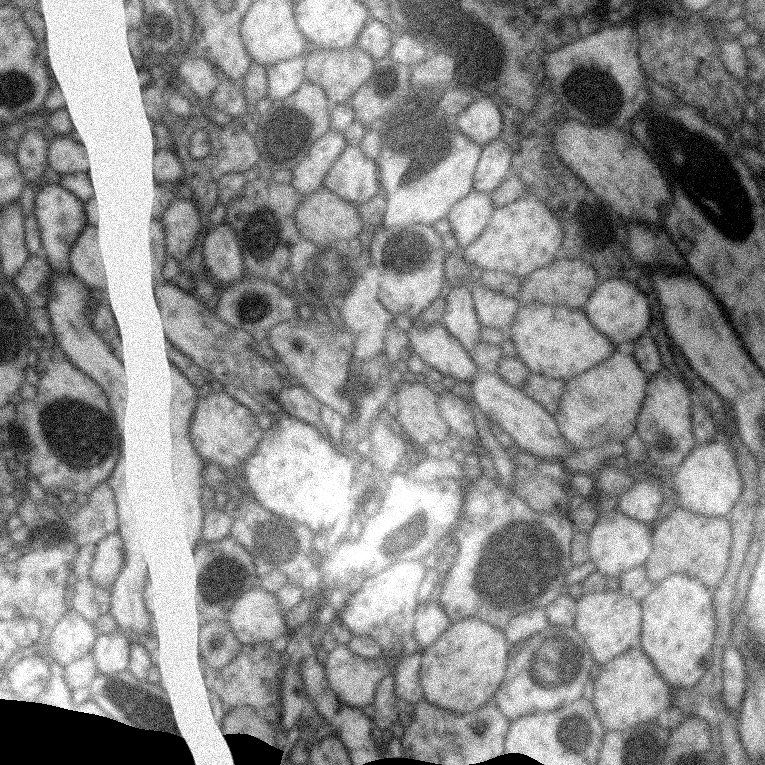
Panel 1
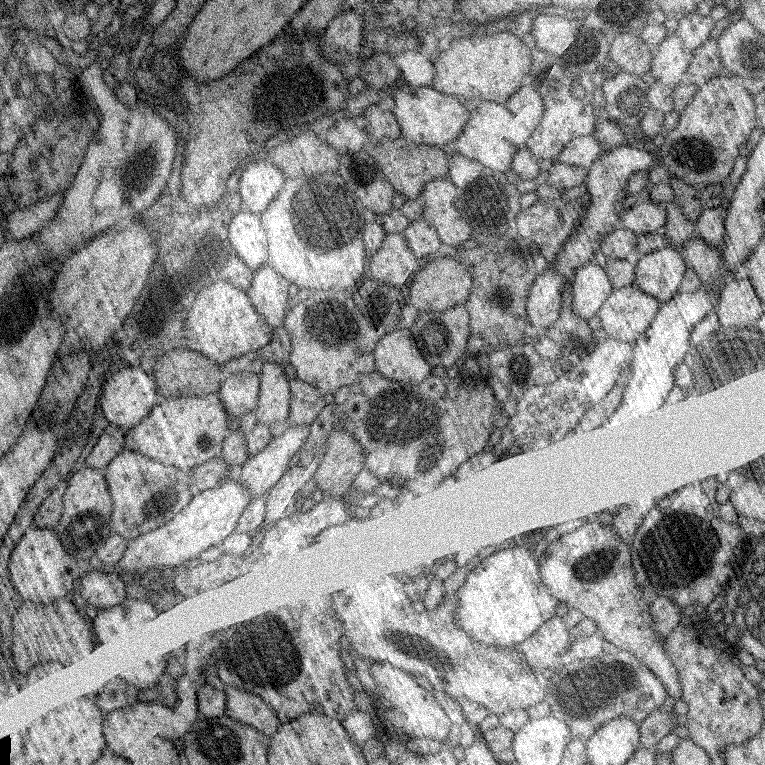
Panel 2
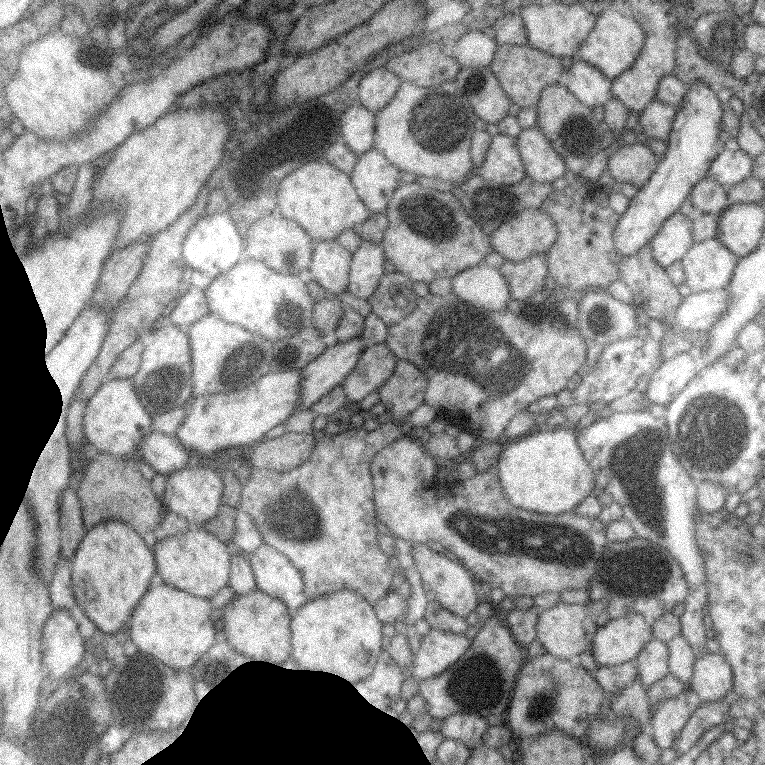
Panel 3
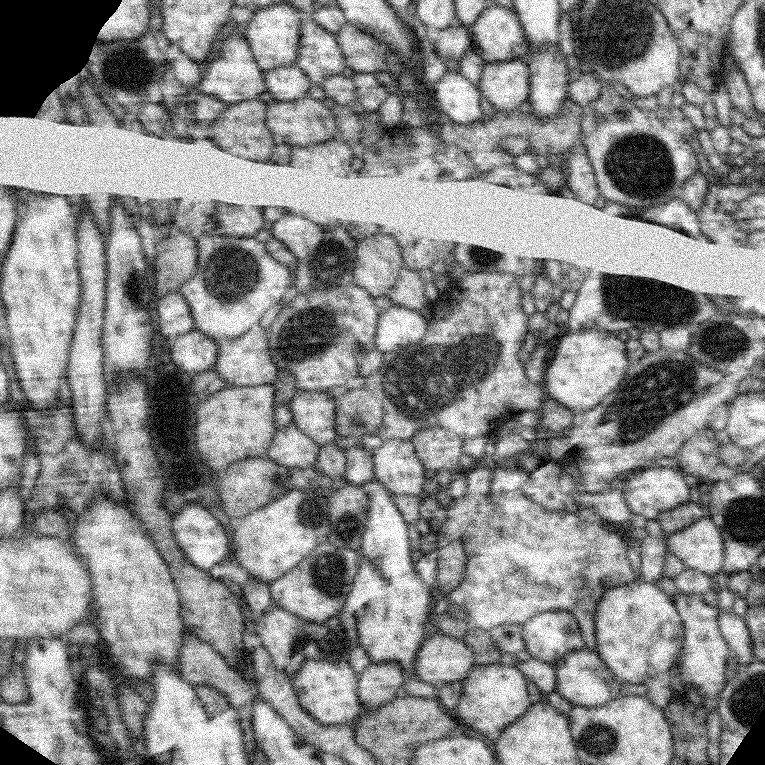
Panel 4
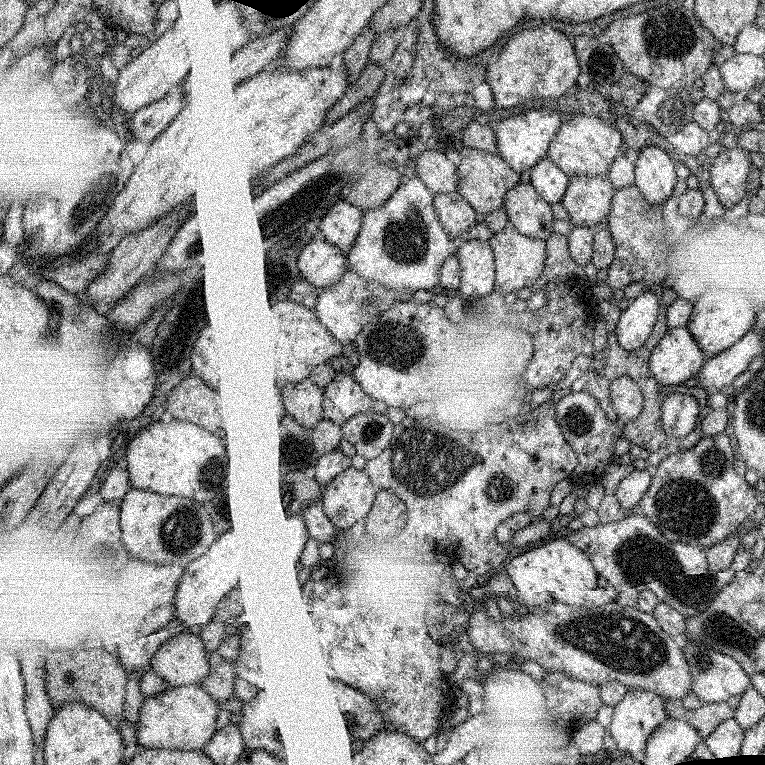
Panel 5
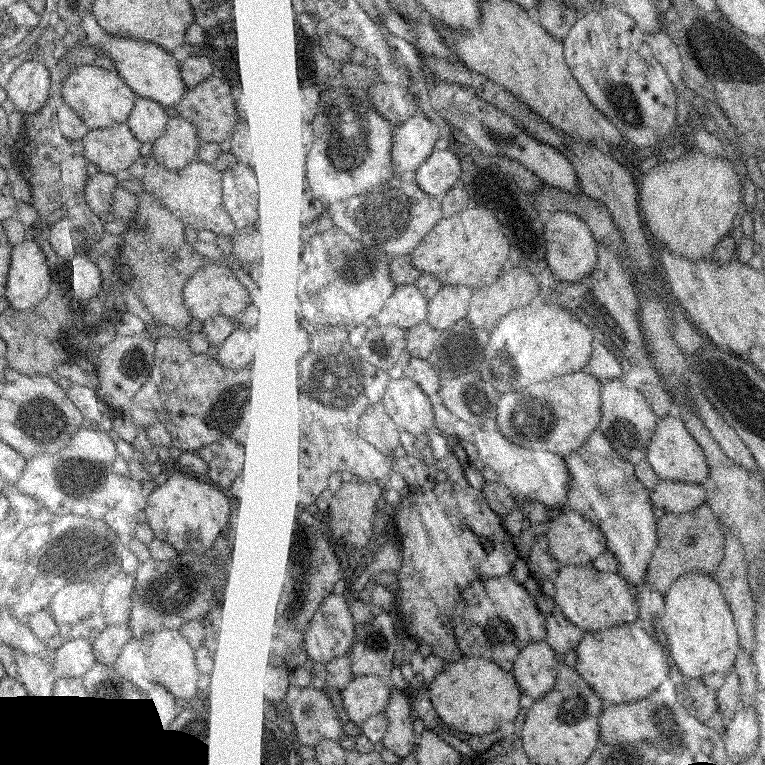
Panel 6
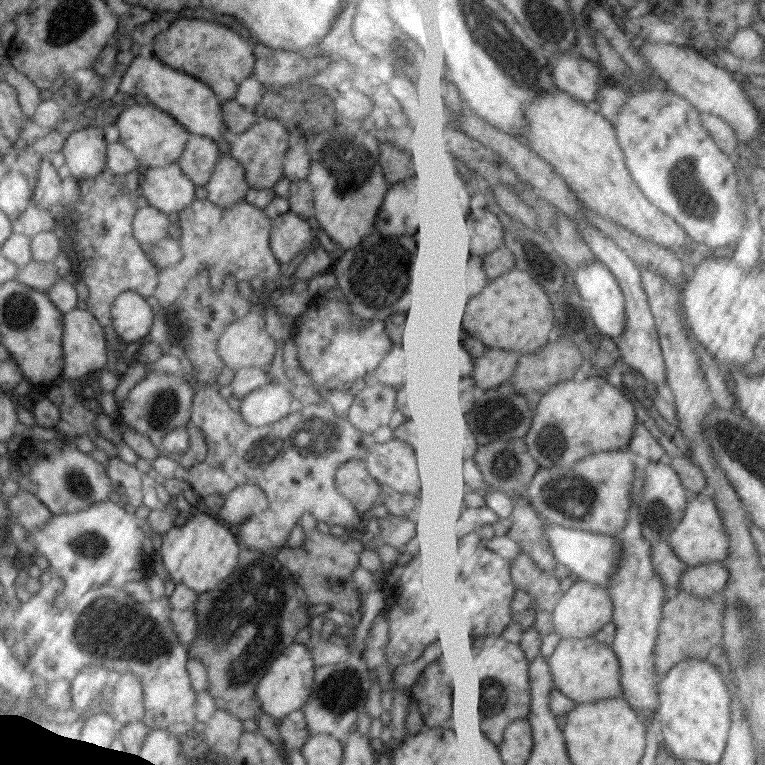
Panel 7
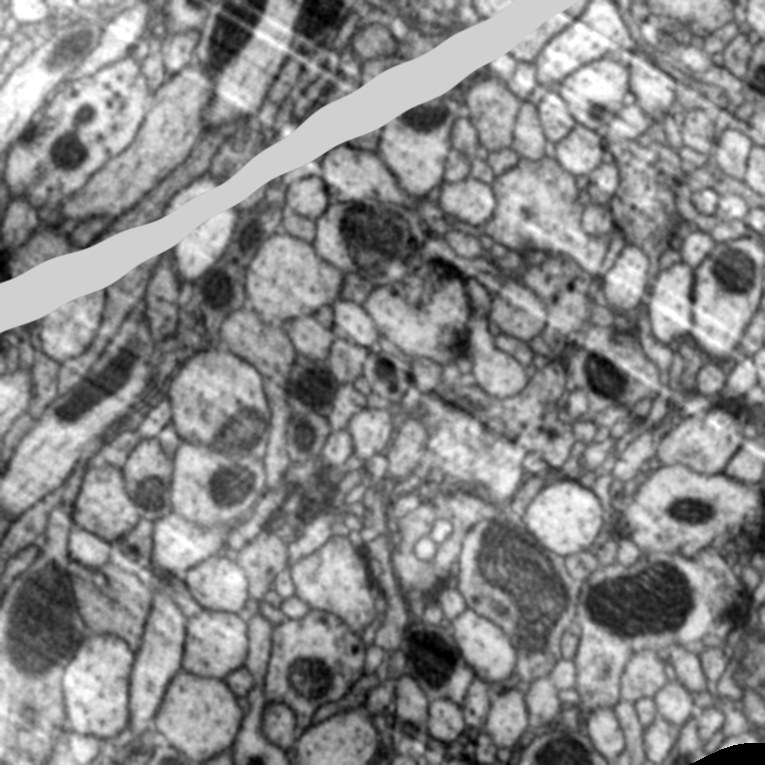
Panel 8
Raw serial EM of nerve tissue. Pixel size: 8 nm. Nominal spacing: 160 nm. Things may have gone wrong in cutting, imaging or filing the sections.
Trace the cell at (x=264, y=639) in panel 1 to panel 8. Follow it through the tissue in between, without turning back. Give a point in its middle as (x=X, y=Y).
(x=693, y=604)

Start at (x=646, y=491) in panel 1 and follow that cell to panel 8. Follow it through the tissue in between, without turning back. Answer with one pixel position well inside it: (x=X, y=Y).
(x=87, y=549)

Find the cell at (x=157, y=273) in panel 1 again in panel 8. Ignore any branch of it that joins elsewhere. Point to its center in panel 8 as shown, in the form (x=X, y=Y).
(x=669, y=314)

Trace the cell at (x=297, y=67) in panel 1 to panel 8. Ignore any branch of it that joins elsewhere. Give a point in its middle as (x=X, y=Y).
(x=554, y=115)

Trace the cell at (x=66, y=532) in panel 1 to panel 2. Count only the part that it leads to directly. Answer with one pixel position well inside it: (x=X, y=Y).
(x=667, y=615)

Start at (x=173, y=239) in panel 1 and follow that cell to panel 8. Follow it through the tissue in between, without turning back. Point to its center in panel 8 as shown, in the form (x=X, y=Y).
(x=624, y=286)

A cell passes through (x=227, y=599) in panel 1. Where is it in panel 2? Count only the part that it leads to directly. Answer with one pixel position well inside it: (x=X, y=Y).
(x=587, y=694)

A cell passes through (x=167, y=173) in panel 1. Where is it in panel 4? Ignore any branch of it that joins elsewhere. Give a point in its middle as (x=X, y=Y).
(x=453, y=42)

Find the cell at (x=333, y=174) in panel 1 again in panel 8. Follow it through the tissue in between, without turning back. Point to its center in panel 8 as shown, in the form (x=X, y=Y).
(x=472, y=203)

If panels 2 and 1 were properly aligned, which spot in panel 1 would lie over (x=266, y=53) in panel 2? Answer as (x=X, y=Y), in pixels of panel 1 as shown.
(x=471, y=5)

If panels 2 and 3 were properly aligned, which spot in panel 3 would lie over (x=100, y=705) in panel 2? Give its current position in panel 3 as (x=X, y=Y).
(x=151, y=536)

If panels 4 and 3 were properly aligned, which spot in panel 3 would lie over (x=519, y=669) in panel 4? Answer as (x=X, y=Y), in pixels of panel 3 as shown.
(x=235, y=567)

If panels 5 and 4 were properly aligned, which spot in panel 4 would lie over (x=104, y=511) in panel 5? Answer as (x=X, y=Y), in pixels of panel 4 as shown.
(x=272, y=624)

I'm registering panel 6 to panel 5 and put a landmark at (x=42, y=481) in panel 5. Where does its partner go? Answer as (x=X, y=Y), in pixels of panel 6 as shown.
(x=678, y=343)

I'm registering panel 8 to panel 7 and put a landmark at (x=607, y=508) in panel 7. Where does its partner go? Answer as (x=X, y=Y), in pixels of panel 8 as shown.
(x=199, y=485)

